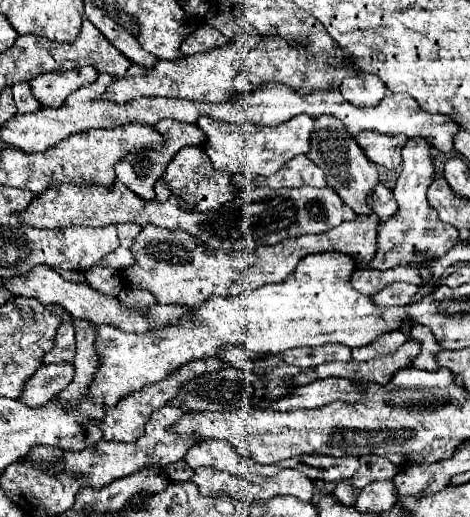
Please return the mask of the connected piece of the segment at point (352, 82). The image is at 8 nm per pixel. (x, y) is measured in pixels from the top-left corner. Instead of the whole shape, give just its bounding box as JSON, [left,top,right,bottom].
[340,73,390,107]

